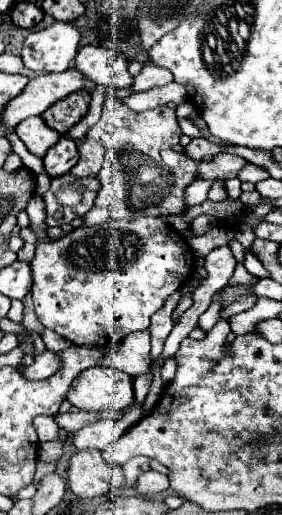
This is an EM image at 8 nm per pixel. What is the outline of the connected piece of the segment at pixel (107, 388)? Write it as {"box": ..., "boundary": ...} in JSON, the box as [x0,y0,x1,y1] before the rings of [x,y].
{"box":[67,366,133,412],"boundary":[[[93,366],[73,380],[67,400],[87,412],[123,410],[133,402],[133,382],[131,376],[121,370]]]}

